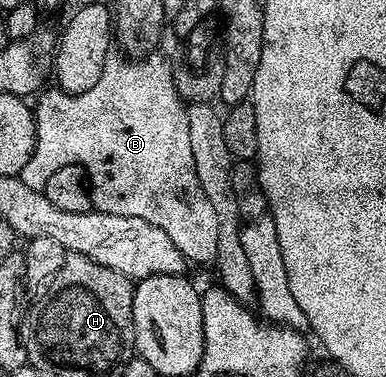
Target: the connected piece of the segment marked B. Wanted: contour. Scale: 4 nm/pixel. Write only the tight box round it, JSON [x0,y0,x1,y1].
[18,53,218,264]

